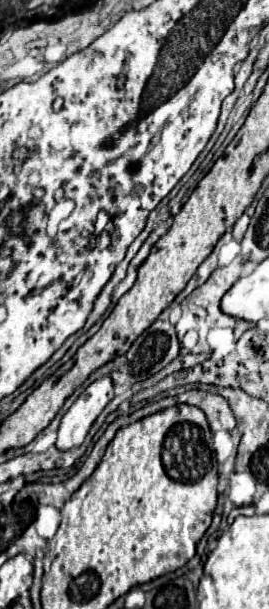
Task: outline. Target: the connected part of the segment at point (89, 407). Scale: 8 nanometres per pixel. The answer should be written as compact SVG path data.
M103 376L93 384L89 384L61 418L55 446L59 450L81 446L89 428L93 426L93 422L97 420L97 416L103 412L103 408L109 404L111 398L113 398L113 382L109 376Z

